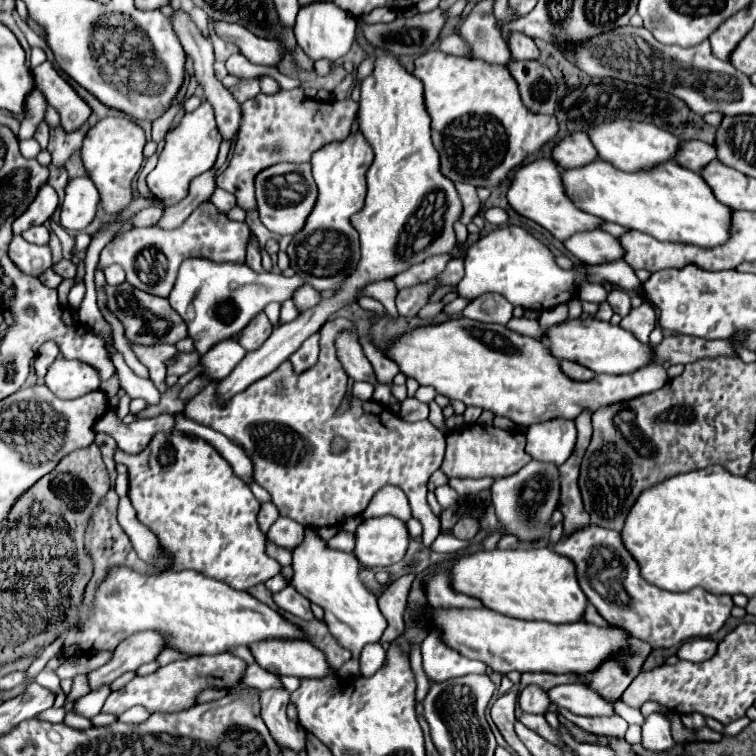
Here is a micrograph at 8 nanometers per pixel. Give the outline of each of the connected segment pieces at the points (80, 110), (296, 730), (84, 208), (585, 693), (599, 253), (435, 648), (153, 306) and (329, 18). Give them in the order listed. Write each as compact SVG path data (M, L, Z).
M44 62L36 68L32 68L32 76L34 76L36 88L40 88L44 92L48 104L60 114L60 122L66 132L80 128L88 120L88 116L90 116L88 104L52 68L50 62Z
M268 688L268 690L256 690L256 694L260 698L262 720L270 728L278 746L300 752L306 744L306 732L302 726L288 720L286 716L290 692L286 688Z
M74 178L66 184L66 196L60 204L60 224L66 230L80 232L96 216L100 194L90 178Z
M560 684L556 688L548 690L550 700L558 708L566 708L574 714L584 714L584 716L612 716L614 708L592 688L584 684Z
M602 230L576 232L576 236L564 240L564 246L584 264L604 264L622 258L622 248L618 240Z
M432 632L422 642L422 668L430 682L440 682L448 678L460 678L466 674L484 674L486 664L478 660L468 660L456 650L444 646L442 638Z
M124 282L120 286L106 286L106 294L108 294L108 308L124 324L128 342L146 344L146 346L148 344L150 346L152 344L176 344L178 340L188 336L184 320L176 312L172 312L172 306L168 304L166 298L136 290L128 282Z
M314 2L314 4L300 8L298 18L296 18L296 26L294 26L294 36L296 36L298 46L312 60L324 58L330 62L342 58L350 50L350 46L354 44L354 32L356 32L356 20L332 2Z

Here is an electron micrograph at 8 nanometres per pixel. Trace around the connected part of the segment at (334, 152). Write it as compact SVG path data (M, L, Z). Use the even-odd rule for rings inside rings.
M362 132L350 134L342 142L332 142L316 150L310 158L312 176L318 184L318 202L308 218L306 226L292 238L288 246L290 266L300 278L316 290L336 290L346 276L352 274L360 260L358 234L354 232L350 218L364 208L366 198L366 172L374 160L374 152Z

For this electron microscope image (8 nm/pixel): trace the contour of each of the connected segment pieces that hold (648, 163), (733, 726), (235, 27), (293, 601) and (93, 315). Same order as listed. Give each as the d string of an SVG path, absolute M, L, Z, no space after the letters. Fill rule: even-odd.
M612 120L608 124L598 124L596 128L588 130L588 138L592 140L600 160L610 162L612 166L624 172L648 170L660 162L672 160L680 146L680 140L672 136L670 132L664 132L662 128L656 128L654 124L640 124L634 120Z
M748 717L740 718L729 725L725 726L723 730L723 734L725 736L734 736L738 733L740 733L746 726L748 726L751 723L751 720Z
M210 20L212 28L216 30L216 34L238 46L238 50L254 64L264 64L264 66L276 66L282 60L282 50L280 44L276 44L274 40L266 40L260 38L252 32L248 32L248 28L240 26L240 24L232 24L232 22L224 22L224 20Z
M286 586L284 590L272 594L274 598L274 604L286 612L290 612L292 616L298 616L302 620L314 620L314 614L310 610L310 600L308 598L302 598L296 588L292 586Z
M94 284L86 286L86 294L84 294L84 300L82 300L80 308L78 308L78 320L80 320L84 326L88 326L92 332L96 332L98 336L102 336L106 344L110 342L110 338L112 338L112 328L106 324L106 320L102 318L100 310L98 310Z

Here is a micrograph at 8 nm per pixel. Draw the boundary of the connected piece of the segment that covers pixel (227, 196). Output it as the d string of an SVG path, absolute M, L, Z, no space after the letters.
M216 188L216 192L214 192L212 198L210 198L210 202L212 202L220 212L228 212L230 208L234 208L234 206L236 206L234 200L236 200L236 198L234 198L230 192L222 190L222 188Z

